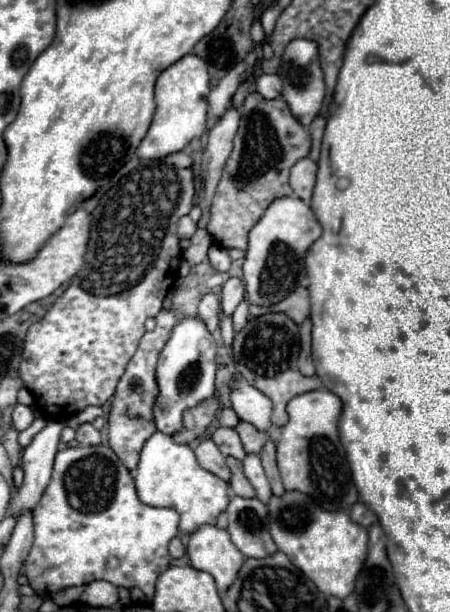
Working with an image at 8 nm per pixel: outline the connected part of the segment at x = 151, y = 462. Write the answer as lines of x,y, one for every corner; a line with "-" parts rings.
155,432
141,450
139,466
135,470
135,486
143,504
165,506
179,512
181,534
193,534
199,526
215,524
217,516
229,504
229,484
201,468
187,444
177,444
171,436
161,432

